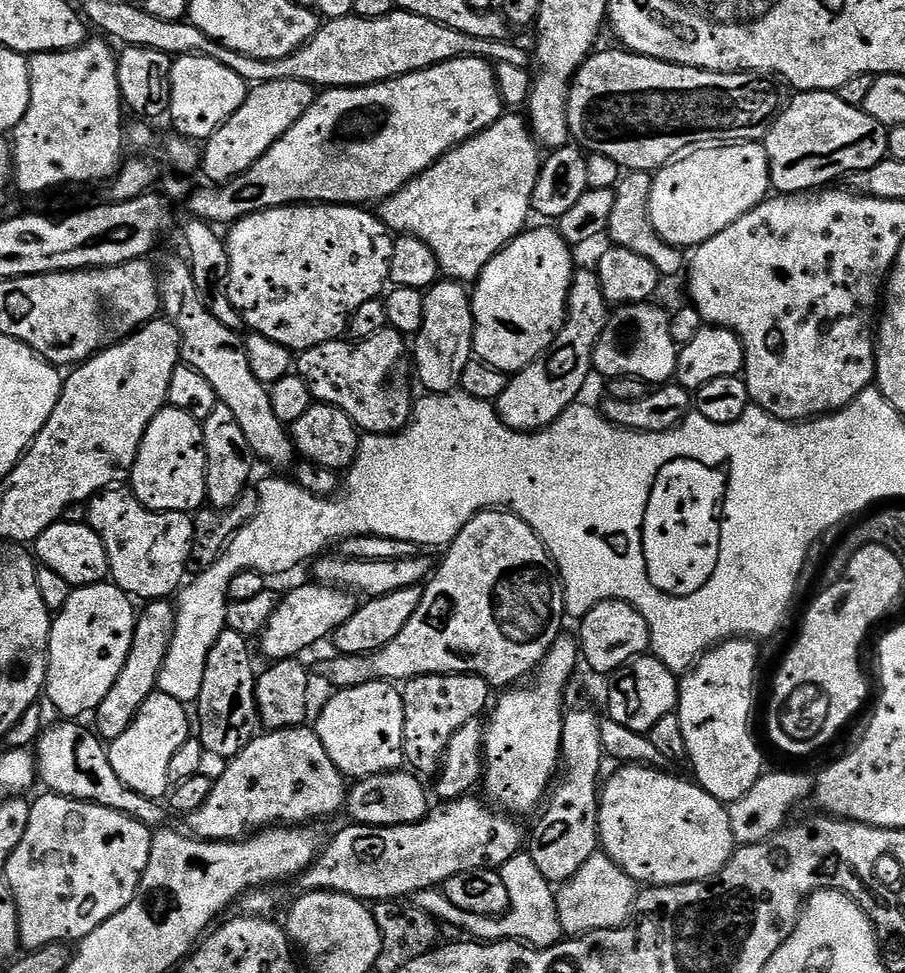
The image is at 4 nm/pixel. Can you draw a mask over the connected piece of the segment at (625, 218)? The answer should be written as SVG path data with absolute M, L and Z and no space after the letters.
M625 171L614 189L614 211L610 214L610 226L606 233L607 239L617 248L625 248L638 258L646 258L653 264L661 277L676 276L685 271L686 256L681 249L666 243L658 234L654 222L650 222L650 190L654 187L654 176L651 172Z

